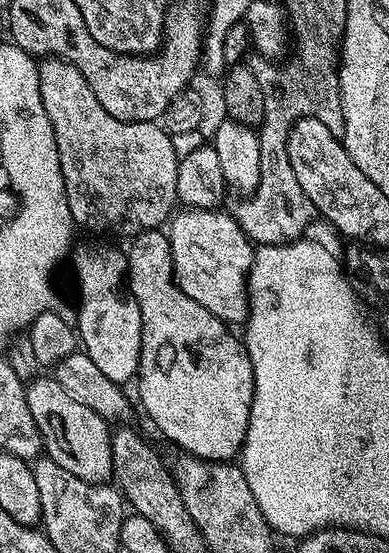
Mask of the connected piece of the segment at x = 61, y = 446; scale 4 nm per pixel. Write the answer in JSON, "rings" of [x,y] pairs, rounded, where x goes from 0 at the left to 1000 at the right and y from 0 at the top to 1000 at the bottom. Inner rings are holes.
{"rings":[[[118,676],[69,694],[69,725],[85,747],[85,763],[95,763],[95,778],[105,778],[118,830],[167,843],[177,857],[198,857],[198,864],[231,875],[260,875],[288,866],[288,776],[260,749],[229,741],[229,734],[208,734],[208,727],[188,727],[172,707]]]}

